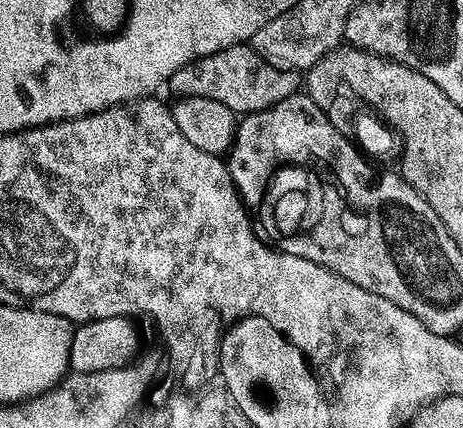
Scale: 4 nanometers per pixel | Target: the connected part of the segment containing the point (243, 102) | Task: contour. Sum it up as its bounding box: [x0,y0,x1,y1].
[167,45,298,113]

